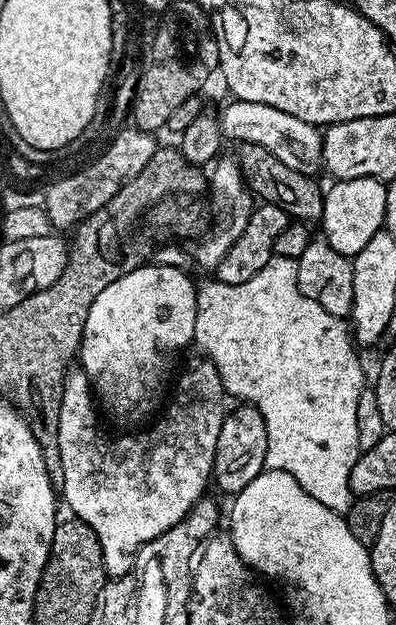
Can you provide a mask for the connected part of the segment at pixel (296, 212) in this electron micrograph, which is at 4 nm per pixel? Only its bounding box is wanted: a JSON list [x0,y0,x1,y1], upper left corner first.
[238,143,325,226]

